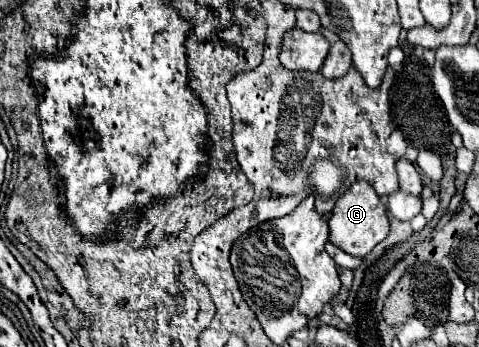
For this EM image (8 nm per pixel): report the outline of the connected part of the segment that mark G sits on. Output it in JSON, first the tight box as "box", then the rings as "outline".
{"box":[329,180,389,258],"outline":[[[357,180],[333,208],[333,214],[329,218],[329,242],[351,256],[365,258],[375,248],[375,244],[379,244],[387,234],[389,234],[387,206],[367,180]]]}

